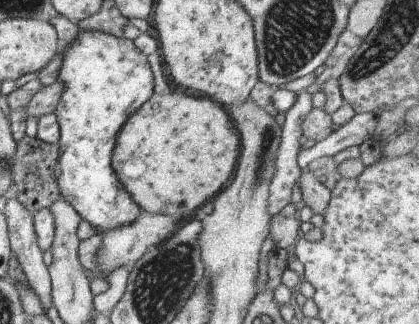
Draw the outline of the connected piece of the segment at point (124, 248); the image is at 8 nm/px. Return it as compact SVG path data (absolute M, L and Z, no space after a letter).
M142 212L132 224L120 226L116 230L108 230L104 234L100 234L102 244L95 256L95 266L100 273L100 279L107 280L110 274L124 266L135 263L144 253L147 246L155 246L160 242L164 242L166 238L170 238L176 230L177 218L171 216L164 216L163 214L150 214L149 212Z

